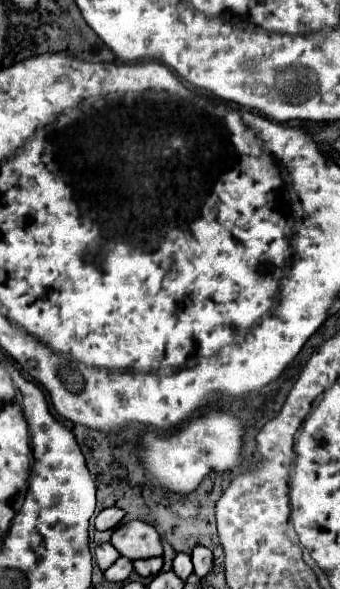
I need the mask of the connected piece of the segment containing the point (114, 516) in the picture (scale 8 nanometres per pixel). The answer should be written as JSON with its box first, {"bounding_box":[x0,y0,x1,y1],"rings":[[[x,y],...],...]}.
{"bounding_box":[95,506,125,530],"rings":[[[115,506],[113,508],[105,508],[95,516],[95,528],[97,530],[111,530],[121,522],[123,516],[125,516],[125,512],[121,508],[115,508]]]}

